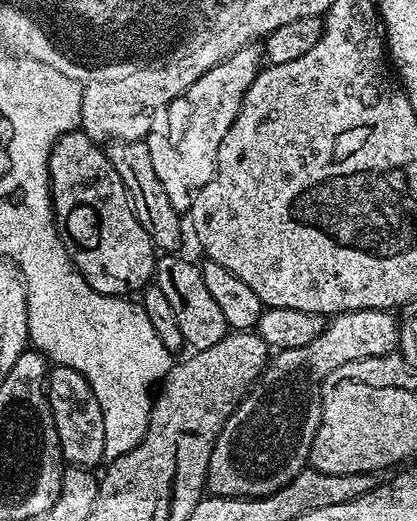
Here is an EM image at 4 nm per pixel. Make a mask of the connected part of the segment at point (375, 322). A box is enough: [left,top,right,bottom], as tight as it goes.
[207,309,400,497]

